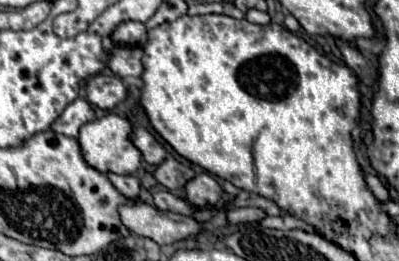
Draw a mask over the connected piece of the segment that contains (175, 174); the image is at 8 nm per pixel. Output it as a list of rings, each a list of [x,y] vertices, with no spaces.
[[[173,157],[165,159],[165,161],[157,167],[157,171],[155,171],[155,179],[157,179],[163,187],[167,187],[169,191],[179,191],[179,189],[181,189],[183,185],[187,185],[193,177],[195,177],[193,167],[187,165],[187,163],[185,163],[185,167],[183,167],[183,163],[179,163],[179,161],[173,159]]]

